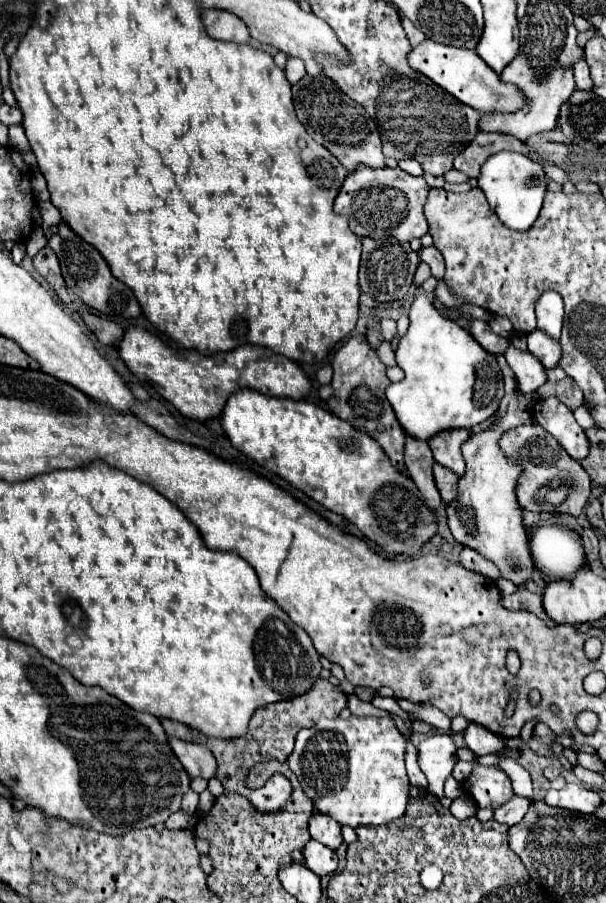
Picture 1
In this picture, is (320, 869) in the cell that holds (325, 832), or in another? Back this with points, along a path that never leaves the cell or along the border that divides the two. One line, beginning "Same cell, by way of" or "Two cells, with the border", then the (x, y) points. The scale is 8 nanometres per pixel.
Two cells, with the border (312, 838), (314, 840), (320, 841), (321, 843), (323, 843), (323, 845), (326, 845), (327, 847), (330, 847), (331, 849), (335, 850)

